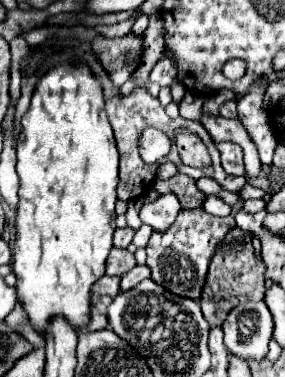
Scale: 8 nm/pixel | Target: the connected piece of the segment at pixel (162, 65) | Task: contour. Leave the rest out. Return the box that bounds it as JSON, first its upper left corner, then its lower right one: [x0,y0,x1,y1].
[150,54,178,86]

